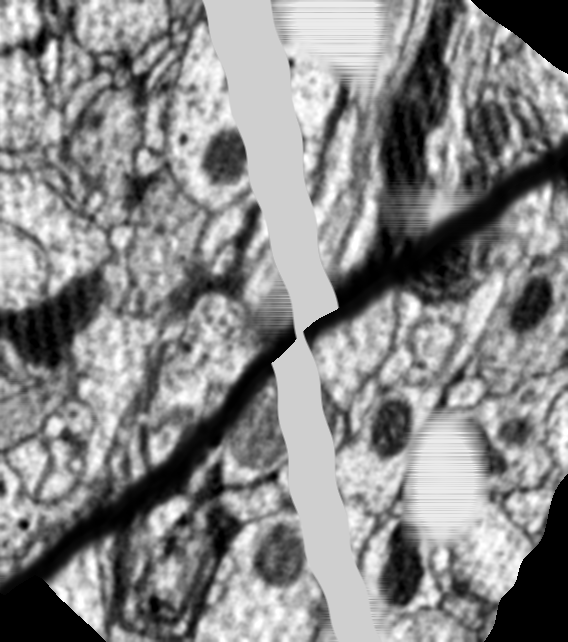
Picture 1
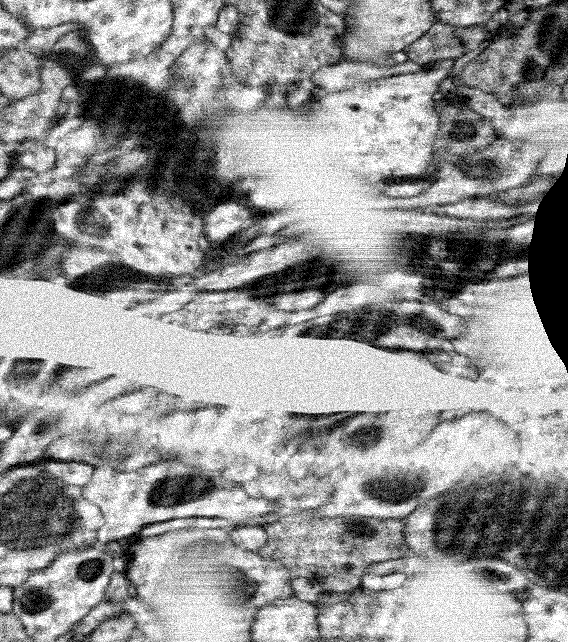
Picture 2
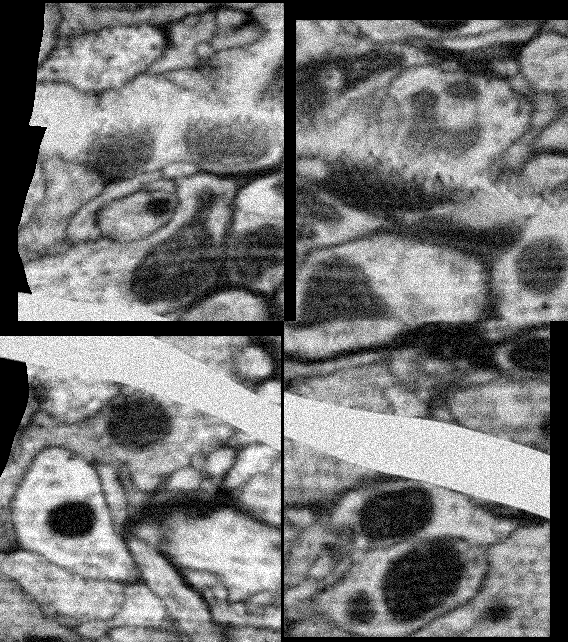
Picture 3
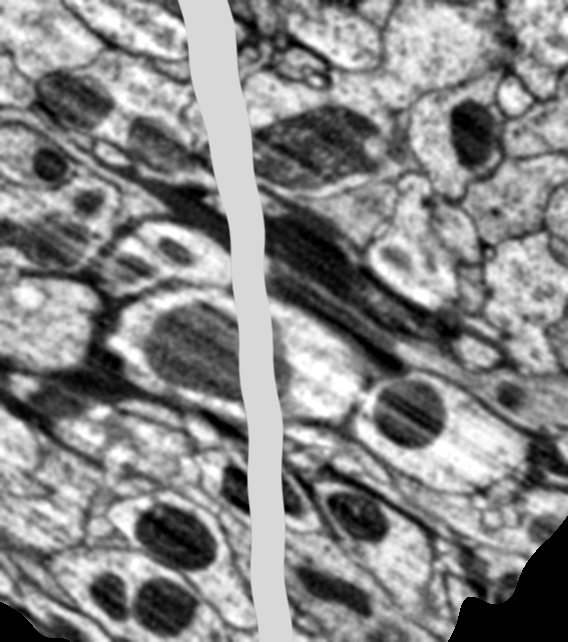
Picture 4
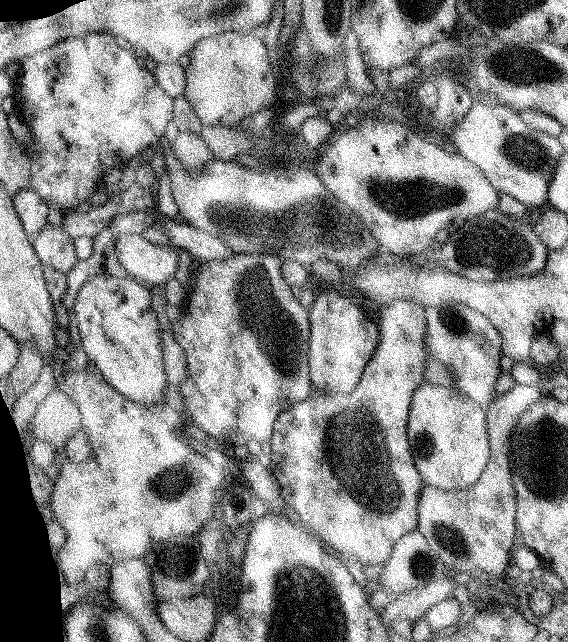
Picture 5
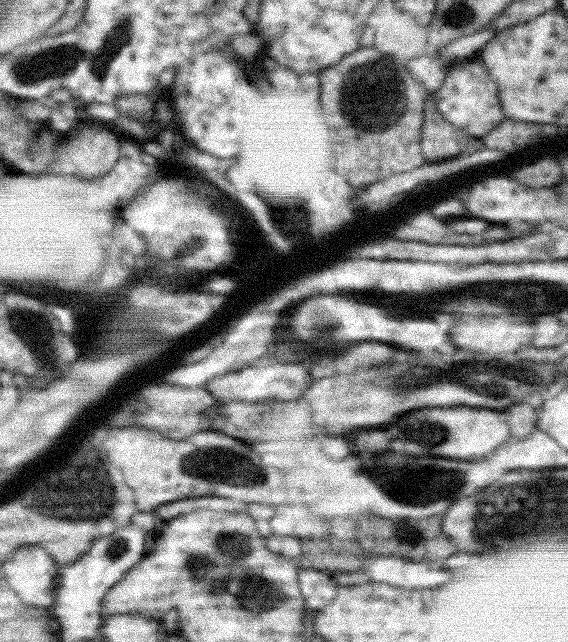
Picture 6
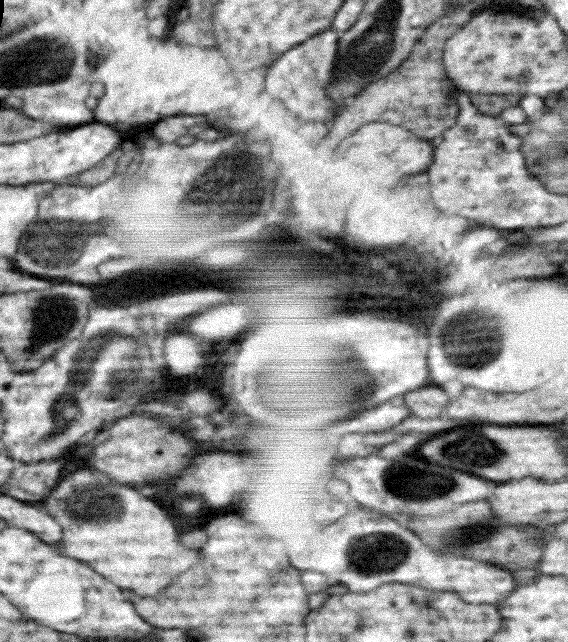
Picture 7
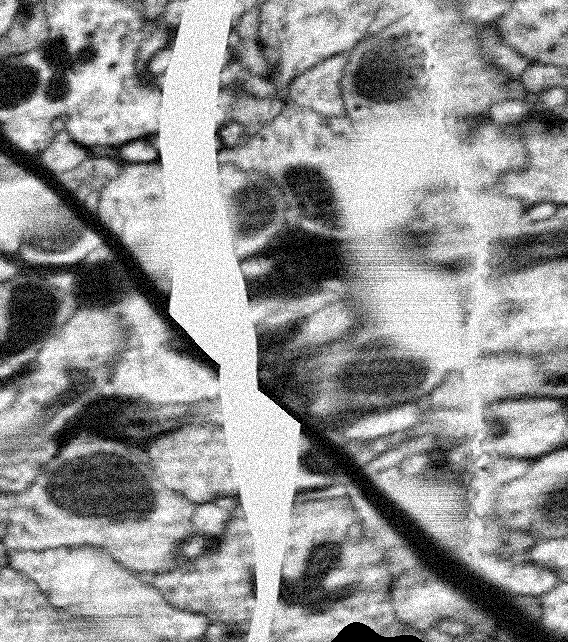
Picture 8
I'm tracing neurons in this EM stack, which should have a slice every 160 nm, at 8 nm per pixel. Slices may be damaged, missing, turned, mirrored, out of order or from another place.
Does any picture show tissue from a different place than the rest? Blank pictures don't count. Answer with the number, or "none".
5

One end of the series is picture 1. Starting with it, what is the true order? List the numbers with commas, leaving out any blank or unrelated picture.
1, 2, 6, 8, 7, 4, 3

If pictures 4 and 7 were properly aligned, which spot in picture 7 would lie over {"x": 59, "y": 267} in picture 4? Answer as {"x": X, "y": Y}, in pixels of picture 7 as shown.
{"x": 137, "y": 389}

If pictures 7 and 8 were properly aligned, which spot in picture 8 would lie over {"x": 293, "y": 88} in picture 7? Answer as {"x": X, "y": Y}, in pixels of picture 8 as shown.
{"x": 325, "y": 99}

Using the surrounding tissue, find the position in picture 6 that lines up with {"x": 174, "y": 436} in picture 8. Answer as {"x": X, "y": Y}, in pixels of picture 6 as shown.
{"x": 139, "y": 429}

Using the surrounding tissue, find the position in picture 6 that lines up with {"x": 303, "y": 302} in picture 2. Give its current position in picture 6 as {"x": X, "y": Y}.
{"x": 344, "y": 347}

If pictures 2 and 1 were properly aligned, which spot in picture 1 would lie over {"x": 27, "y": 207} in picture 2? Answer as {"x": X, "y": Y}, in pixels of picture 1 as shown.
{"x": 128, "y": 463}

